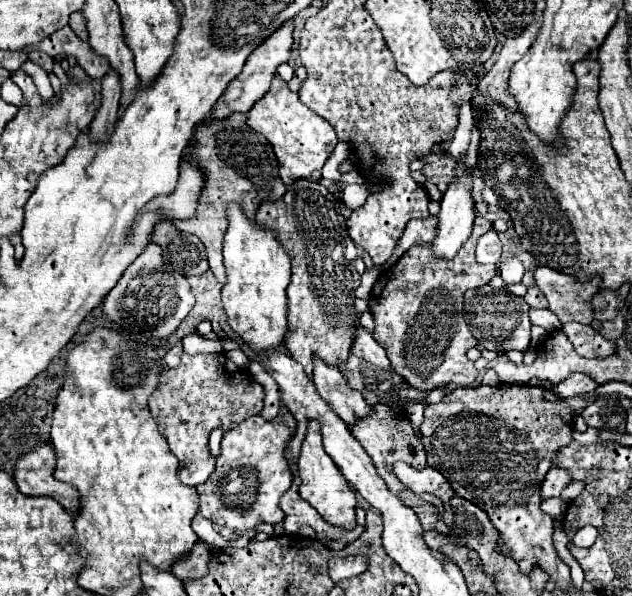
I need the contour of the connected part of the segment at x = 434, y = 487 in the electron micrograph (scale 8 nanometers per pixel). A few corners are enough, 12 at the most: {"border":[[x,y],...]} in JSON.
{"border":[[405,462],[393,470],[413,492],[437,496],[449,528],[455,515],[451,484],[433,468],[413,470]]}

